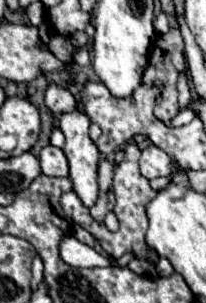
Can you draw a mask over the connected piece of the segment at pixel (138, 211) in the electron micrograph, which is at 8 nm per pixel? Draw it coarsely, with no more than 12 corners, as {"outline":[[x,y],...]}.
{"outline":[[125,147],[113,189],[119,229],[99,241],[117,259],[157,263],[145,241],[145,205],[157,195],[139,173],[139,149]]}

